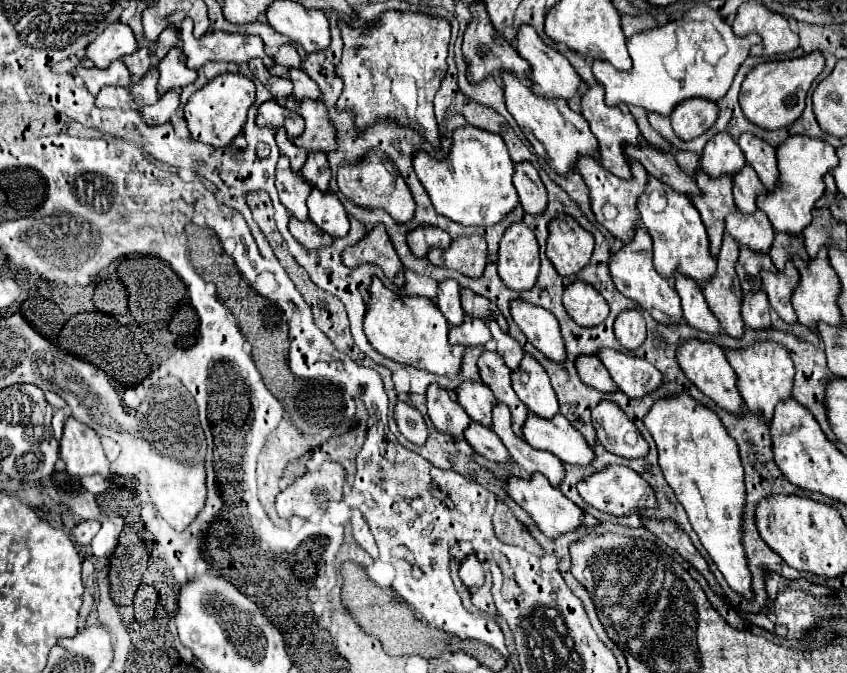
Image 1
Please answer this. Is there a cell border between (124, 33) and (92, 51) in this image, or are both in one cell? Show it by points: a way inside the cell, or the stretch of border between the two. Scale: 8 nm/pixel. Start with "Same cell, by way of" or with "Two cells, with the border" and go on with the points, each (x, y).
Same cell, by way of (108, 40)

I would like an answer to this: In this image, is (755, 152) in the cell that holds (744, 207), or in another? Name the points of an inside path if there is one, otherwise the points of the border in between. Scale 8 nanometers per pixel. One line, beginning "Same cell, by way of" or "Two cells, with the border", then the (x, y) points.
Two cells, with the border (747, 165), (749, 165), (749, 167), (752, 167), (753, 171), (756, 171), (756, 174), (759, 176), (760, 182), (766, 187), (767, 192)

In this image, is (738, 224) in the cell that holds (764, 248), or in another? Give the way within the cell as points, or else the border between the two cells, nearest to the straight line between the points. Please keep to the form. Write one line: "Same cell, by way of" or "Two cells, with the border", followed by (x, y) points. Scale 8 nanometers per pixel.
Same cell, by way of (761, 239)

